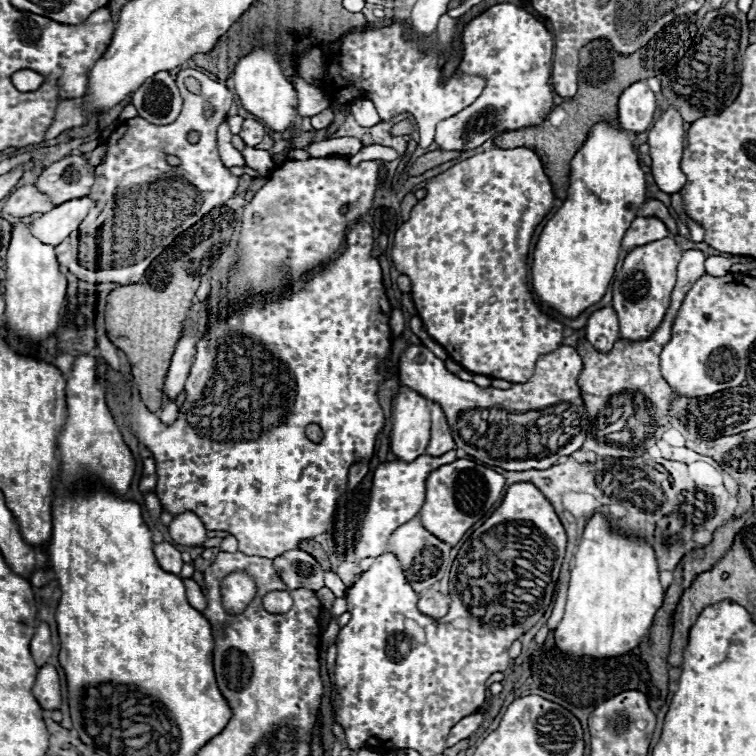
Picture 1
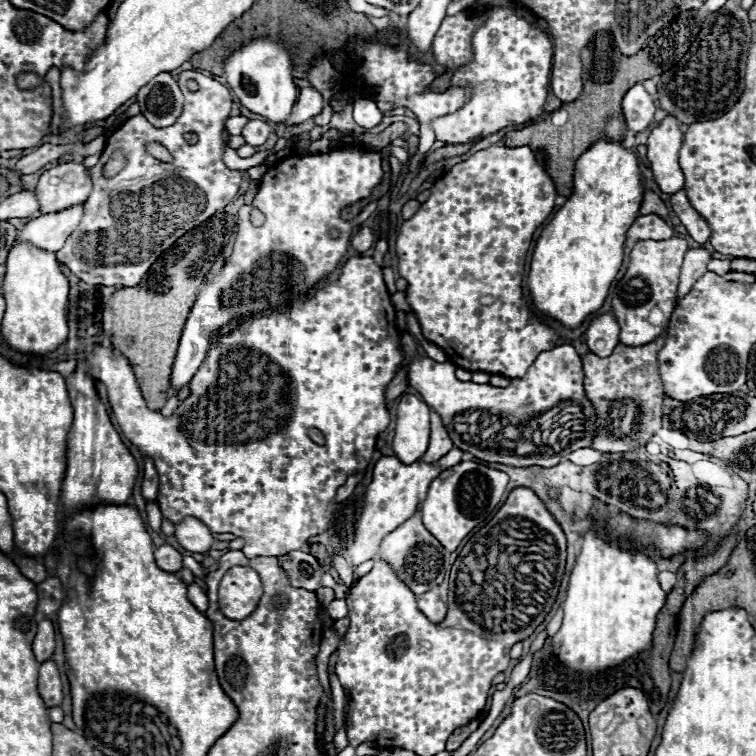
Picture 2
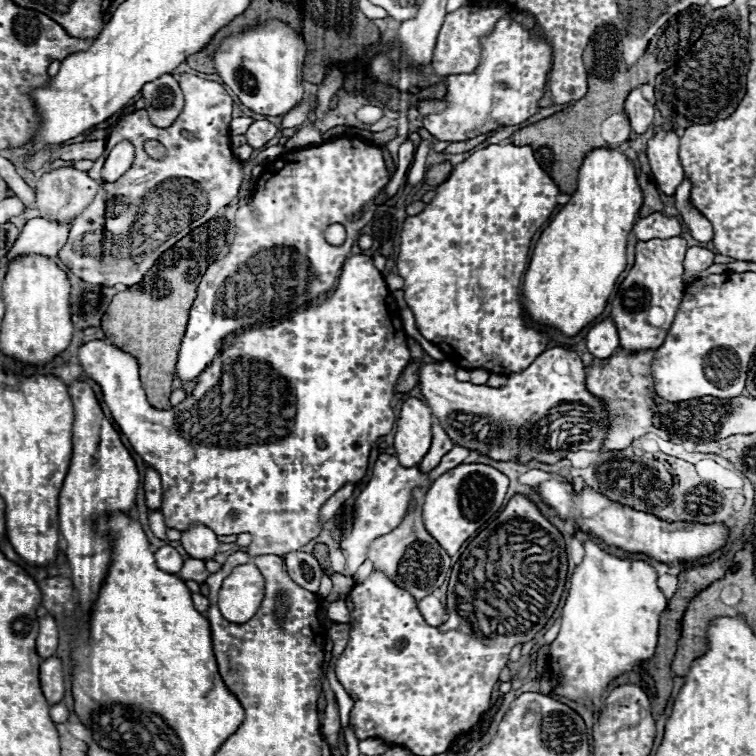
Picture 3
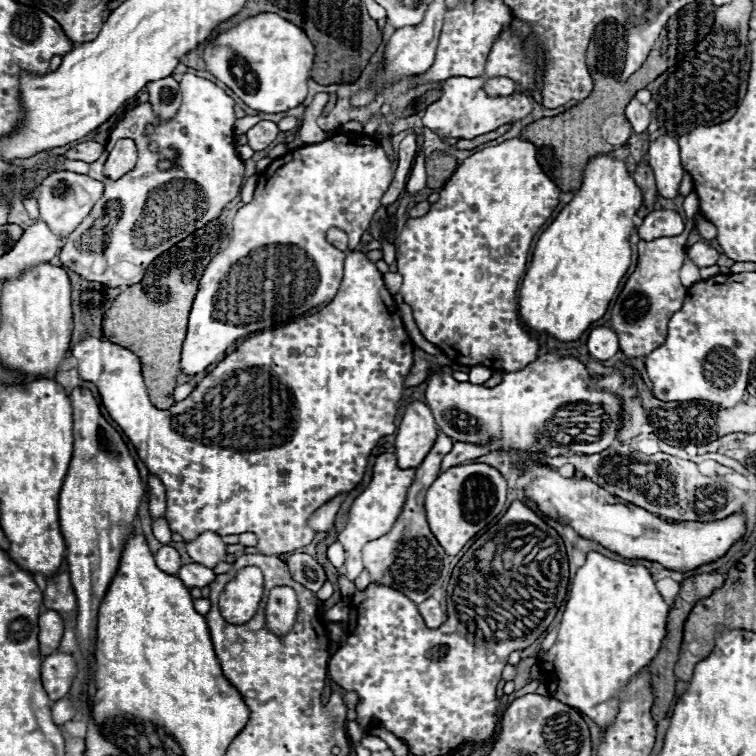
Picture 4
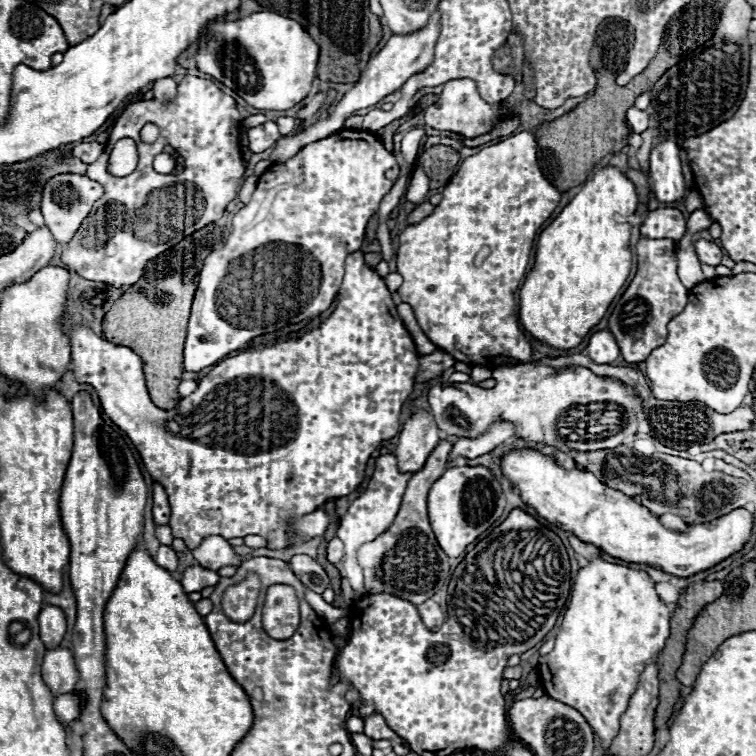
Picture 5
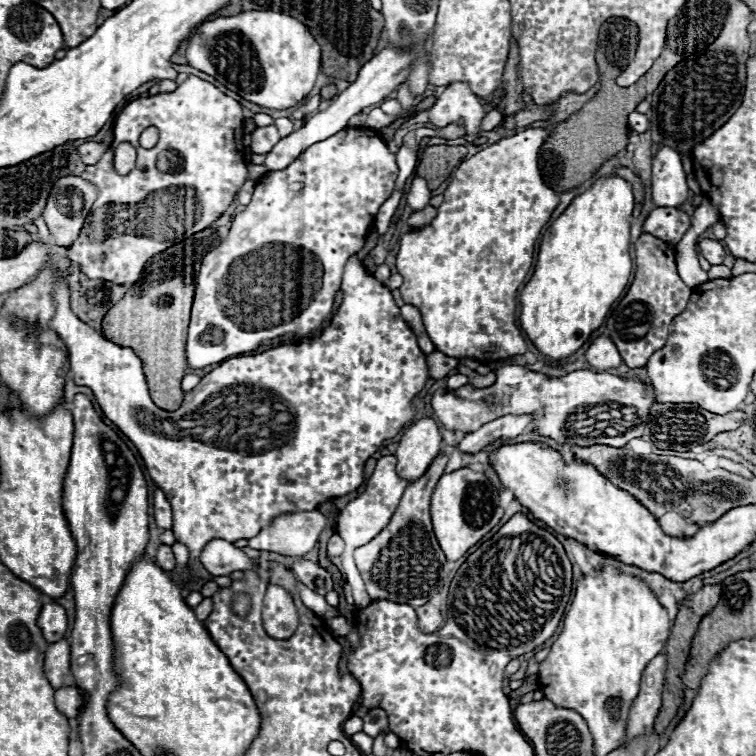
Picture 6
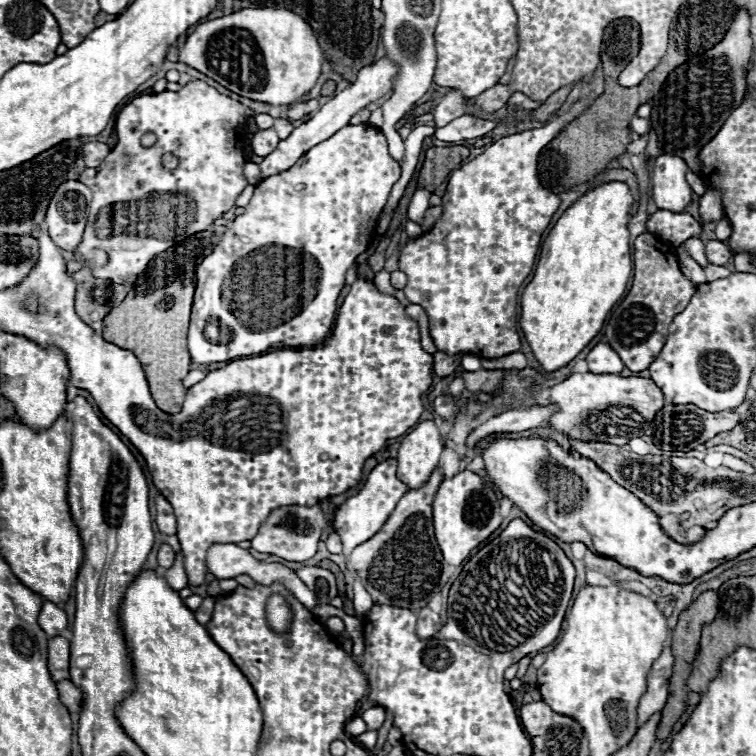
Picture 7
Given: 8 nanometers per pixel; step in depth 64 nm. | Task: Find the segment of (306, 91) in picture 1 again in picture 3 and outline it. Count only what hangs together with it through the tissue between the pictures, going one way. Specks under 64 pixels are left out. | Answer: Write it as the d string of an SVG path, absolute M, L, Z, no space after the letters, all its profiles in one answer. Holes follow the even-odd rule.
M300 104L296 106L292 112L288 112L282 120L282 128L294 128L294 126L302 126L308 120L308 114L314 110L314 104Z

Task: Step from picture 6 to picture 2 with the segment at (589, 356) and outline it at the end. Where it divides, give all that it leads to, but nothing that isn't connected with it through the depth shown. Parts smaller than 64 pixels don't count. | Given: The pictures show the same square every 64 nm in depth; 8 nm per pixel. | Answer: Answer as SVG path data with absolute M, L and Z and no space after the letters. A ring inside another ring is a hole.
M602 314L594 318L592 324L588 326L586 344L596 356L606 358L618 346L618 332L620 332L620 326L616 318L612 314Z

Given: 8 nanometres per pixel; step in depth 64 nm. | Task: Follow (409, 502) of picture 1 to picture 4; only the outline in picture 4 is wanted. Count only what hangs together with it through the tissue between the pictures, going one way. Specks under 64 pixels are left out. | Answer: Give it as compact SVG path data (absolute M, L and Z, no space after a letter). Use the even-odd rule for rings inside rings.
M456 442L454 448L442 460L442 472L448 470L448 468L452 468L452 466L458 466L460 462L484 456L490 450L492 450L492 442L484 442L484 446L480 446L480 444L472 446L472 444L466 444L466 442ZM380 454L376 458L374 464L374 476L370 480L370 484L366 486L366 490L354 500L354 504L350 506L348 512L348 520L344 530L338 534L338 540L342 542L344 550L346 550L346 576L354 582L360 572L362 572L362 546L370 540L376 540L380 536L384 536L392 524L396 522L398 514L402 512L404 500L406 500L406 490L414 480L414 468L410 470L400 470L396 466L396 456L394 454Z

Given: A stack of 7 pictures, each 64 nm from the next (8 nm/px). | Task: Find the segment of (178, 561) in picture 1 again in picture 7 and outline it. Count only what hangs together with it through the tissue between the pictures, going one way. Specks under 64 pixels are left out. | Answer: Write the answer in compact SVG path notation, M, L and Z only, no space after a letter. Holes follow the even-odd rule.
M168 544L160 546L160 550L158 550L158 564L162 568L170 568L174 564L174 552L172 552L172 548Z

